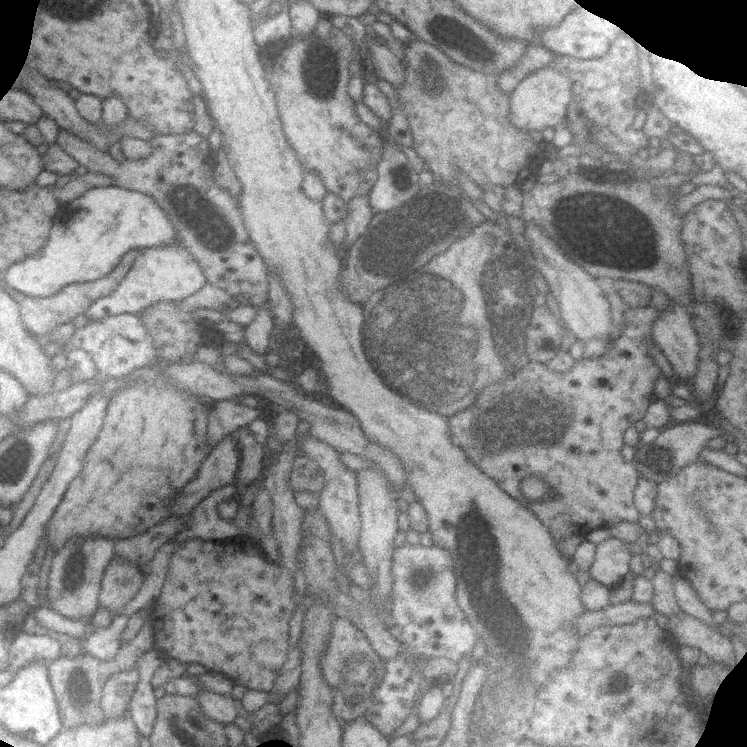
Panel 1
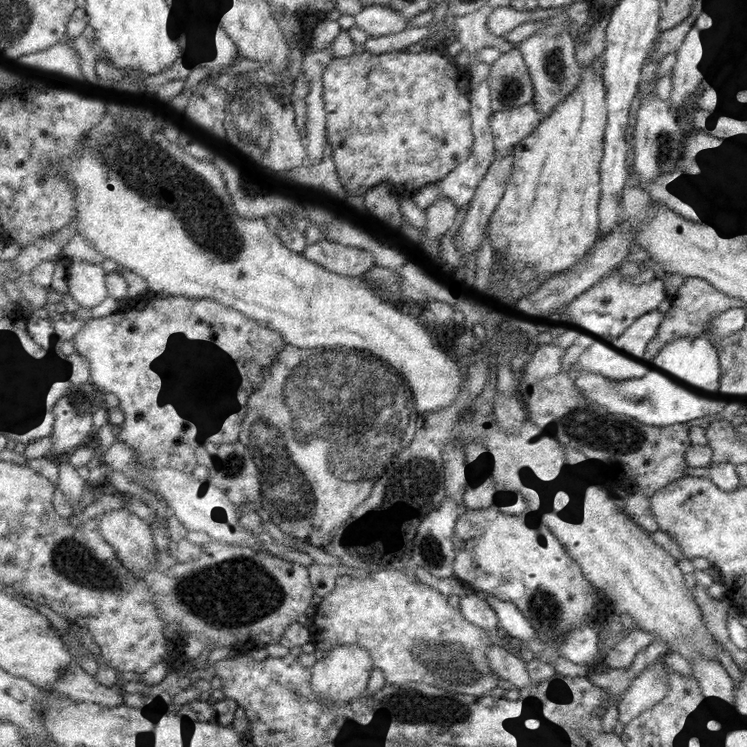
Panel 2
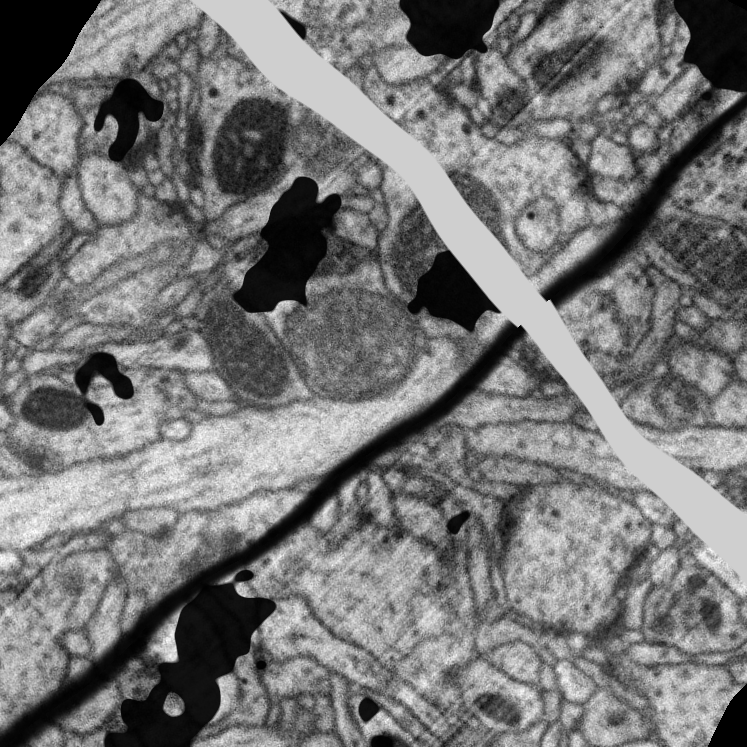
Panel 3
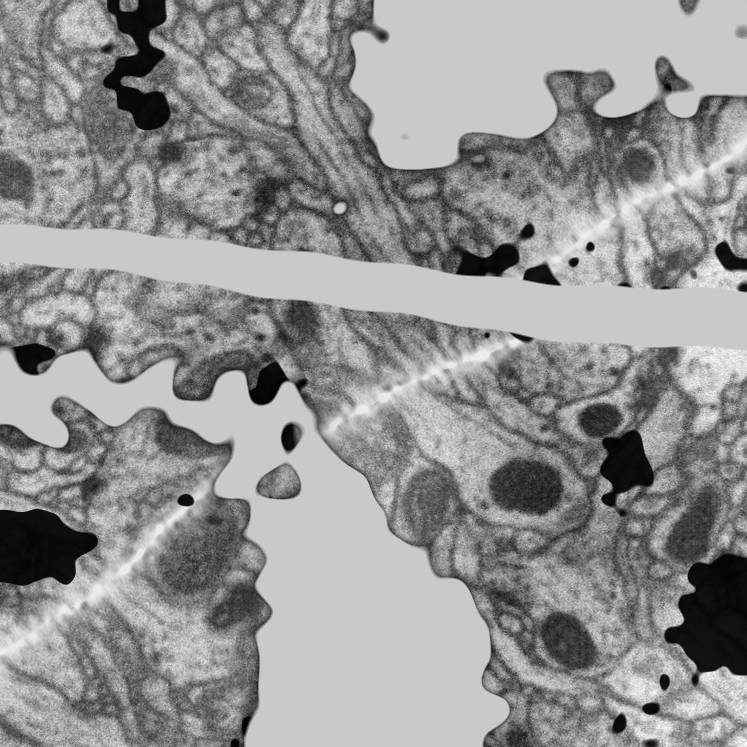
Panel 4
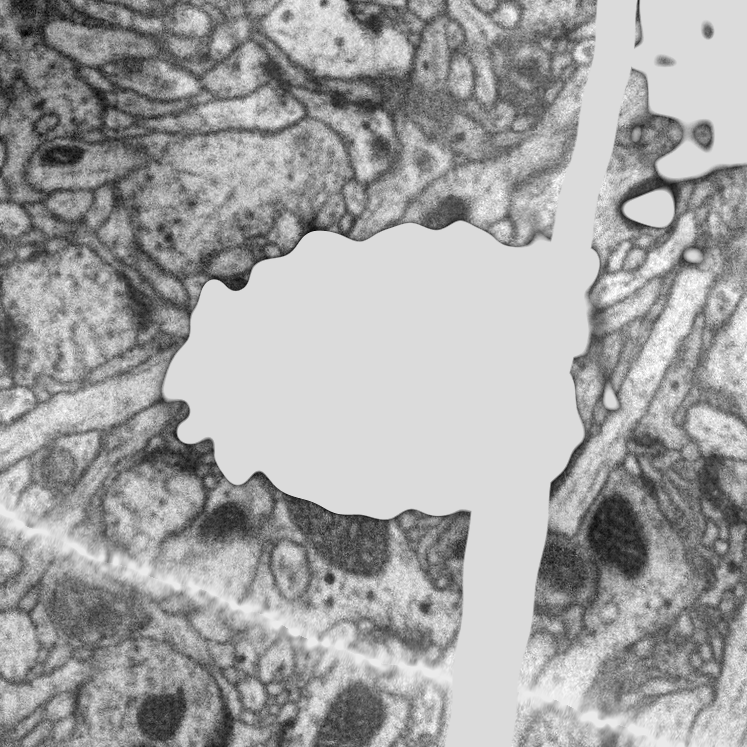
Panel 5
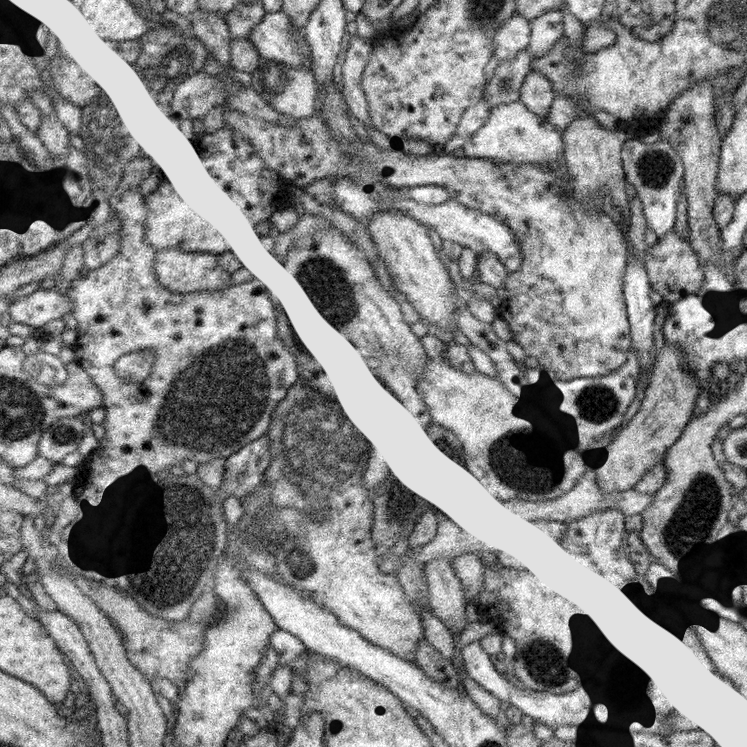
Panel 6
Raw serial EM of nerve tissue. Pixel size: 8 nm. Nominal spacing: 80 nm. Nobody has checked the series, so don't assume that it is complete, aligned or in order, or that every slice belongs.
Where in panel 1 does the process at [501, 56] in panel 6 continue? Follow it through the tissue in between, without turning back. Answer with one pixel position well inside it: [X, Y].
[104, 643]

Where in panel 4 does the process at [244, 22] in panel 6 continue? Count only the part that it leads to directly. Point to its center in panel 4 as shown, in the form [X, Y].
[230, 16]

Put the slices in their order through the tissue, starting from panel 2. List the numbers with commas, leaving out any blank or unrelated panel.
2, 1, 3, 5, 4, 6

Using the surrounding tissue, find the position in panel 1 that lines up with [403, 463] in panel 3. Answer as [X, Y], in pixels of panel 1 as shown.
[273, 436]

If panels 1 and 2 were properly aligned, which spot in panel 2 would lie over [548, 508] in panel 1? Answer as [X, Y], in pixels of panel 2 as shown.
[166, 307]

